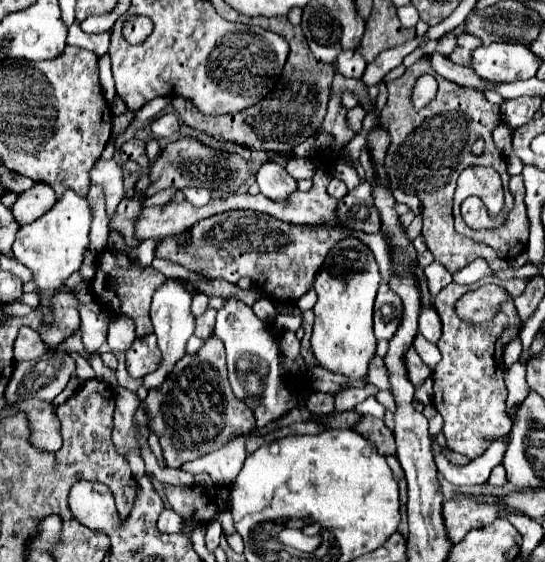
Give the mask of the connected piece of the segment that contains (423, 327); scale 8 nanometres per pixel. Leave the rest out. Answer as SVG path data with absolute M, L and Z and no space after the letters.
M424 309L420 313L420 319L418 319L418 331L430 341L430 343L436 343L436 339L440 339L440 317L434 309Z

